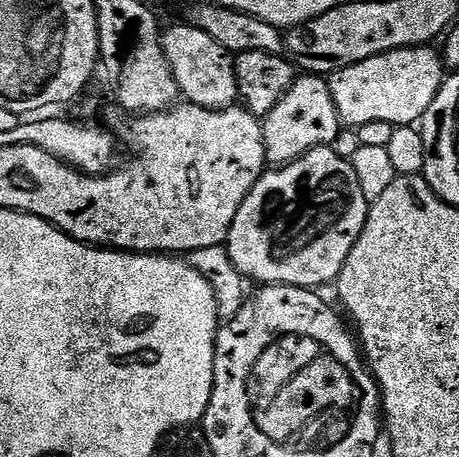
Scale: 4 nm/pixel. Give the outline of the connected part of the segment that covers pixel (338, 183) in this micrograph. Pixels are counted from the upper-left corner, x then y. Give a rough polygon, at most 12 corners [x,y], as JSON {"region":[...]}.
{"region":[[331,146],[266,170],[231,226],[246,281],[321,290],[370,201]]}

